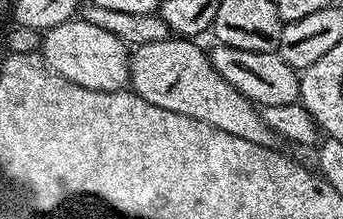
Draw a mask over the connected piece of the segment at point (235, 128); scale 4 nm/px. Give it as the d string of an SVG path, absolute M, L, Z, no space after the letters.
M170 37L163 41L151 41L151 45L133 47L129 61L129 83L133 94L143 97L143 101L151 101L151 105L159 105L159 109L183 113L187 117L195 117L195 121L207 121L207 125L215 125L215 129L223 129L223 133L231 133L231 137L243 137L243 141L251 141L260 147L273 147L275 136L263 121L257 104L243 97L239 89L231 89L231 85L215 73L209 64L209 51L199 44L184 37Z

